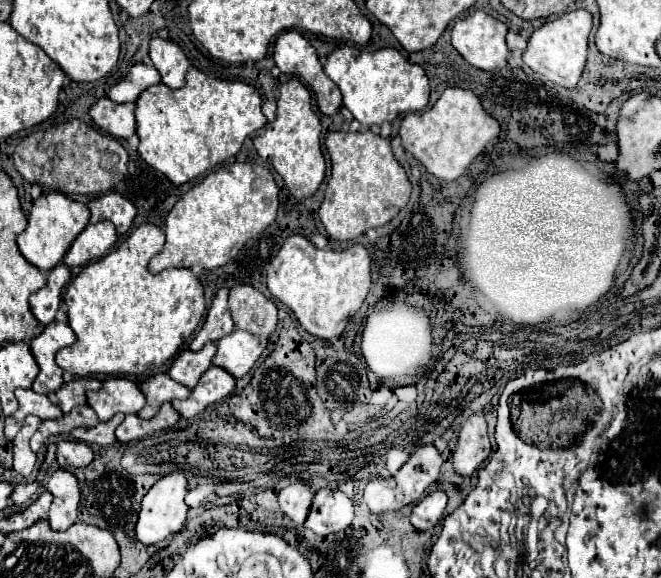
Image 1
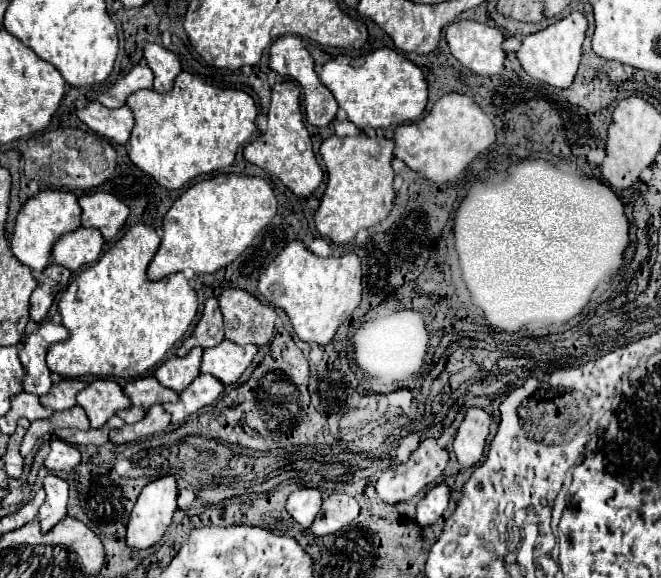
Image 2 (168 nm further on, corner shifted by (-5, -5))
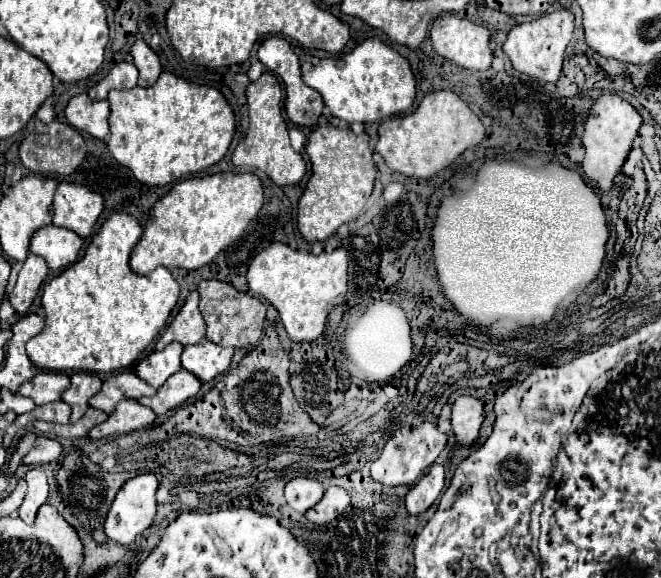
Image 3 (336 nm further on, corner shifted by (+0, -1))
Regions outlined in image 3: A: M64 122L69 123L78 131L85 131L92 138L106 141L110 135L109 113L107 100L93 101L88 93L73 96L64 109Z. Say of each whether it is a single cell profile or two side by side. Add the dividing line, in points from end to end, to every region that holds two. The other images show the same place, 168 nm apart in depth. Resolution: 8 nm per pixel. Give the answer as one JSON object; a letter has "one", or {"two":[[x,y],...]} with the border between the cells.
{"A":"one"}

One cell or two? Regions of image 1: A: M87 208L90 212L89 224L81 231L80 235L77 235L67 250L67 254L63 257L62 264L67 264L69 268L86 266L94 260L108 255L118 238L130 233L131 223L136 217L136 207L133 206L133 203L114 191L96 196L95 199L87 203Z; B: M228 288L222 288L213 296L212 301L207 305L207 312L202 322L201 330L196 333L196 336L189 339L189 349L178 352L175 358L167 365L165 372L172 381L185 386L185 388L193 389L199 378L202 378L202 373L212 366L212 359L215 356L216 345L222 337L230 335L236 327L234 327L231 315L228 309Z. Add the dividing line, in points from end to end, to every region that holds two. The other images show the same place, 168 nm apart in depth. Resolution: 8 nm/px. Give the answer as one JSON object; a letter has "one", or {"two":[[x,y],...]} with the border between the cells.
{"A":{"two":[[89,223],[105,219],[113,225],[118,237]]},"B":{"two":[[214,342],[208,341],[198,350],[189,349]]}}

